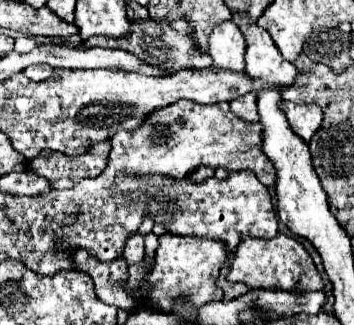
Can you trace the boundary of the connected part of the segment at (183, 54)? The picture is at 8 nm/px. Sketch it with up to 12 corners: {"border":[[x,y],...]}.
{"border":[[185,20],[131,22],[129,38],[79,48],[121,48],[165,70],[209,68]]}

